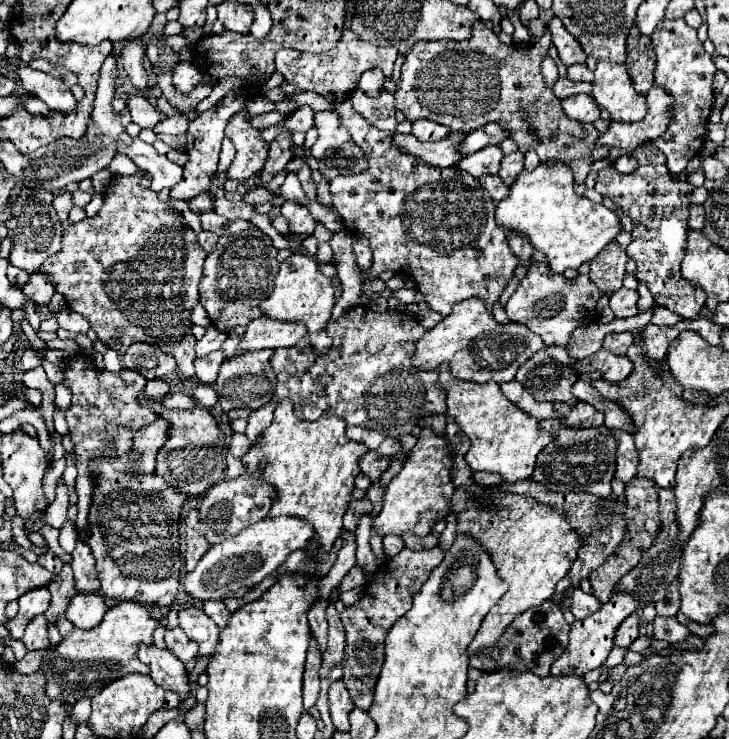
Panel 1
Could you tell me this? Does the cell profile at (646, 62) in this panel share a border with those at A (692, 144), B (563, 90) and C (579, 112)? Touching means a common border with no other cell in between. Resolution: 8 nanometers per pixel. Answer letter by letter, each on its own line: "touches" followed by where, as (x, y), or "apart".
A: touches (655, 59)
B: apart
C: apart

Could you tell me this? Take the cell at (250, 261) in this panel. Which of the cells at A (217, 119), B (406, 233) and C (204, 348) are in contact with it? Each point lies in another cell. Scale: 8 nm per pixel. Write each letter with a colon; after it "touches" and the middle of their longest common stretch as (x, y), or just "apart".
A: apart
B: apart
C: touches (218, 329)

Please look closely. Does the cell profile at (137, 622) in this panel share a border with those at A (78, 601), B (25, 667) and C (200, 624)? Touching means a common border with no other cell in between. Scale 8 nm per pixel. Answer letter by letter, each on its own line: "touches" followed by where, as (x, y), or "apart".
A: touches (95, 625)
B: touches (43, 659)
C: apart

